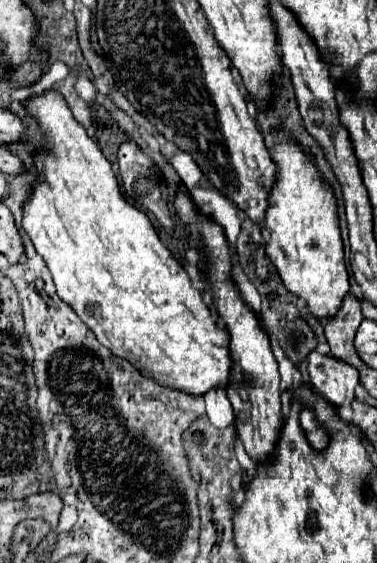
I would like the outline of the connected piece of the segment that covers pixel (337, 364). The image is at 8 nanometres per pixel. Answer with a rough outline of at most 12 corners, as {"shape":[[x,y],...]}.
{"shape":[[308,355],[312,387],[334,405],[352,403],[360,383],[352,365]]}

